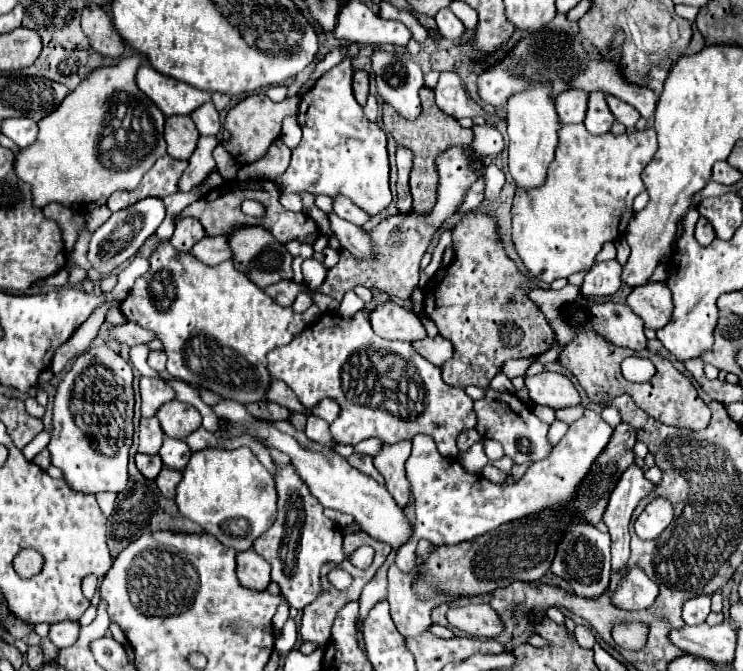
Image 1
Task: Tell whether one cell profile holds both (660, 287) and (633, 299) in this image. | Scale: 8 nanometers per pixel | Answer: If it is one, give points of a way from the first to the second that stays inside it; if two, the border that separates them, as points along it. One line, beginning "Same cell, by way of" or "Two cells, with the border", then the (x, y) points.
Same cell, by way of (646, 293)

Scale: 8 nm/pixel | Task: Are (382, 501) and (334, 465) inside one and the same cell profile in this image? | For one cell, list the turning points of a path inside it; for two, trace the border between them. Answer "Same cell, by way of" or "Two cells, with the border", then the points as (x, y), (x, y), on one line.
Same cell, by way of (359, 484)

